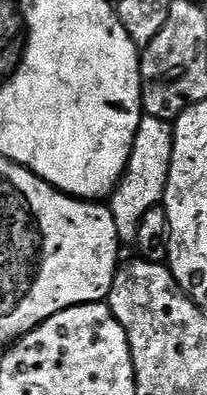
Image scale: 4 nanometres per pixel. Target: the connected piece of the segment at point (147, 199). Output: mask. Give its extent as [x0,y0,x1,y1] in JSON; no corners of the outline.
[107,115,173,245]

